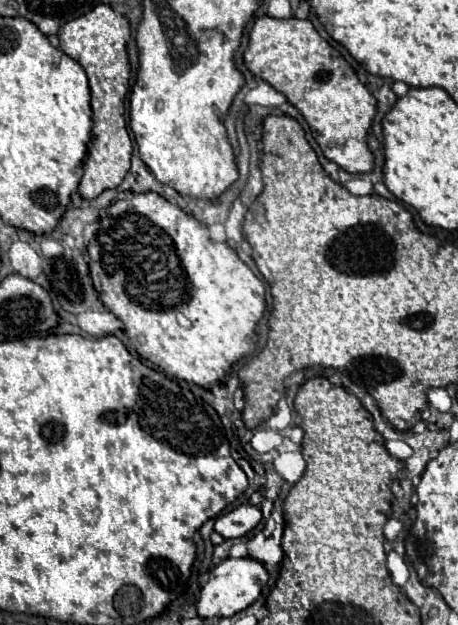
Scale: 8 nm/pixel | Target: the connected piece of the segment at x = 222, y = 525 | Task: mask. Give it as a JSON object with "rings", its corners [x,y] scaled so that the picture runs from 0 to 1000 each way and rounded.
{"rings":[[[528,806],[515,816],[485,822],[472,832],[472,851],[485,854],[489,861],[528,861],[537,858],[559,838],[572,832],[572,819],[563,810],[550,806]]]}

